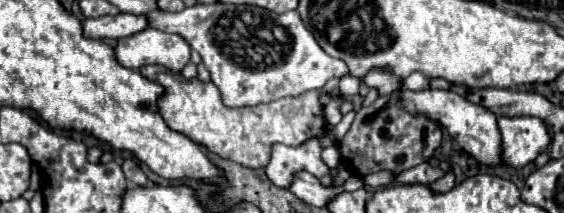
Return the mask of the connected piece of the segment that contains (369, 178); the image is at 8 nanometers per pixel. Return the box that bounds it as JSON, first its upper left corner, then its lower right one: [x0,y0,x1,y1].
[361,172,393,188]

